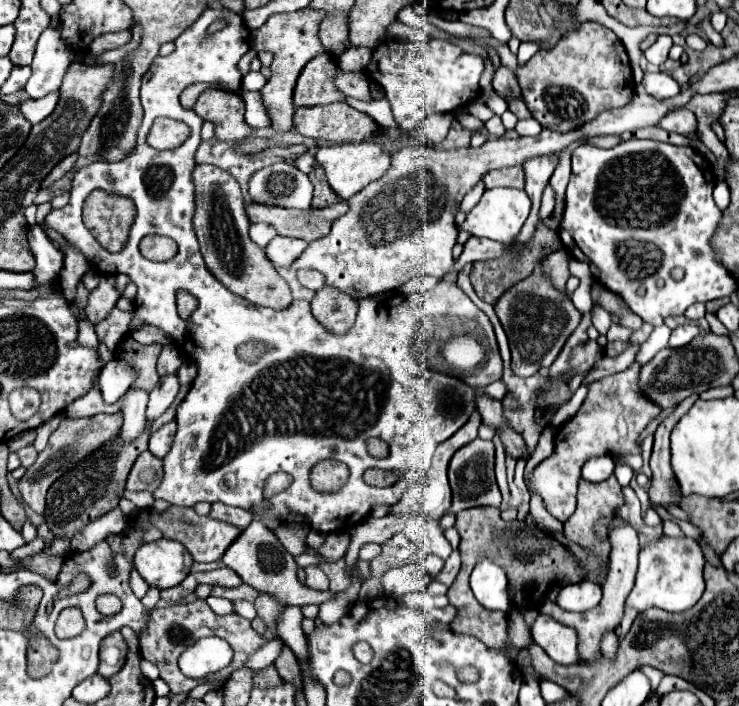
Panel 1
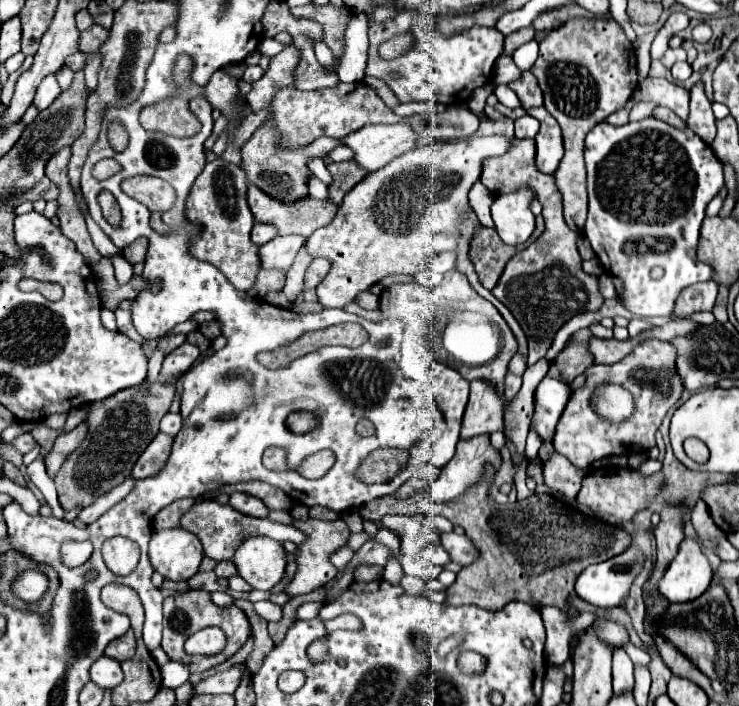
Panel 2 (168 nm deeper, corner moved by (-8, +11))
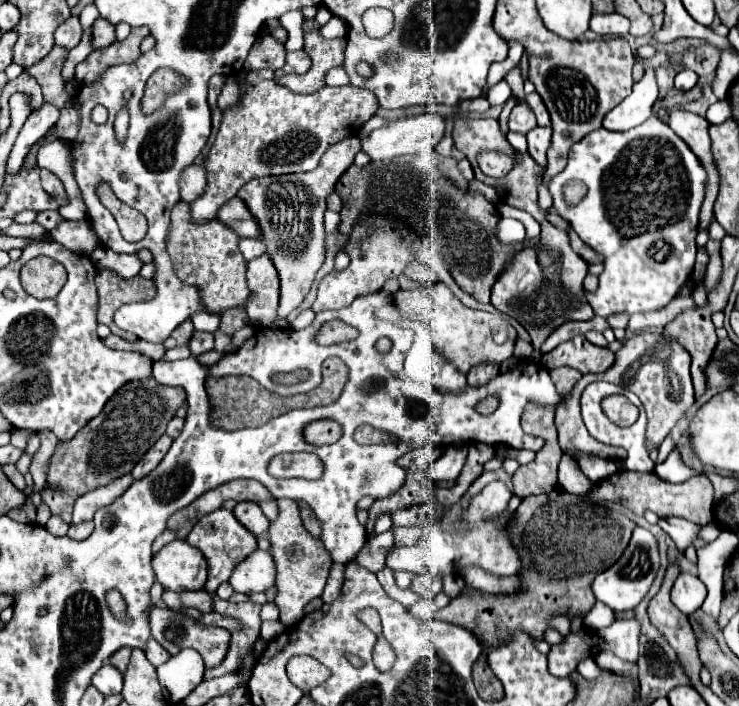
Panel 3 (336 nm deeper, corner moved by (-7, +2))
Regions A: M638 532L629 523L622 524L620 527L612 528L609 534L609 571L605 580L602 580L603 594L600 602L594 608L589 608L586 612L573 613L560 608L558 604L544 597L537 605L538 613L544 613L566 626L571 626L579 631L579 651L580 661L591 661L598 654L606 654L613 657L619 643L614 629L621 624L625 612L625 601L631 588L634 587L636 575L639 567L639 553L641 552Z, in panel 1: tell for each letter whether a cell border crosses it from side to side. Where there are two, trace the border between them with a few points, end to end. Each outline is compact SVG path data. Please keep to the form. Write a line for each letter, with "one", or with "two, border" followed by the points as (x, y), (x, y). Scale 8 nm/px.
A: two, border (613, 631), (606, 630), (601, 635), (599, 643), (601, 653)

